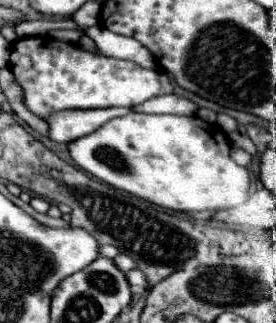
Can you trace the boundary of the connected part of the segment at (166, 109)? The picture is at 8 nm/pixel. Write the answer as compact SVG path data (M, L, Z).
M167 94L167 96L157 96L143 104L137 104L137 106L133 106L133 110L147 112L147 114L195 114L197 106L185 98Z

